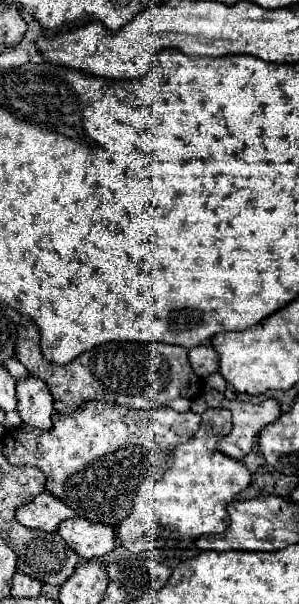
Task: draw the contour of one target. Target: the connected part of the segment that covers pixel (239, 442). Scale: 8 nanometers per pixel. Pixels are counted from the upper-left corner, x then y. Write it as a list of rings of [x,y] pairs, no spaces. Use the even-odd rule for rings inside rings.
[[[204,386],[202,396],[210,408],[228,408],[232,412],[232,432],[216,444],[216,450],[236,460],[242,460],[256,444],[258,432],[266,424],[278,420],[282,414],[276,400],[264,400],[262,404],[226,400],[218,390],[210,386]]]

